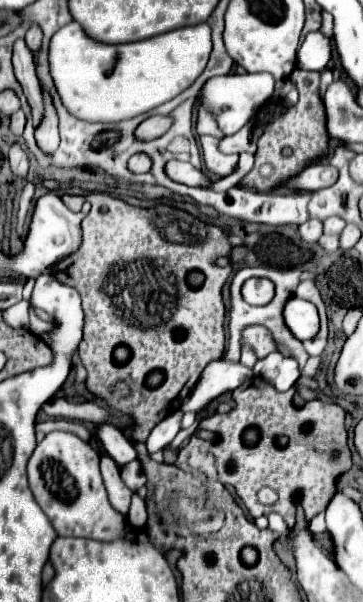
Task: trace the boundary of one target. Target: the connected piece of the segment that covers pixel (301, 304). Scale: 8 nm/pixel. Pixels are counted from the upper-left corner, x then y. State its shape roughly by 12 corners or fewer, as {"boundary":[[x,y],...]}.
{"boundary":[[290,298],[284,320],[302,342],[320,330],[318,310],[308,300]]}

